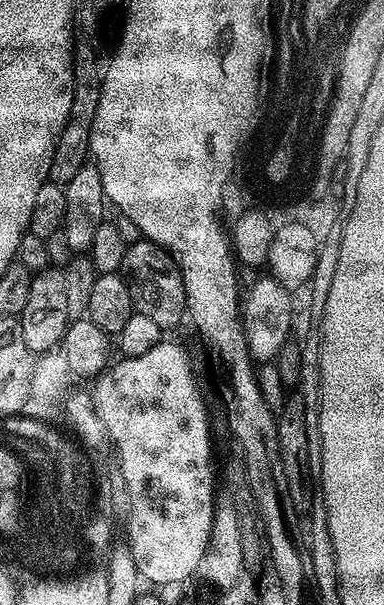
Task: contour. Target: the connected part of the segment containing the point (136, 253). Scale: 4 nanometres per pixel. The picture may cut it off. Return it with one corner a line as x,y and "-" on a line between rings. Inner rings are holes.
138,239
136,243
131,242
122,271
128,280
133,310
137,314
152,318
162,331
174,328
182,317
185,318
187,299
180,271
168,252
162,250
156,243
145,239

